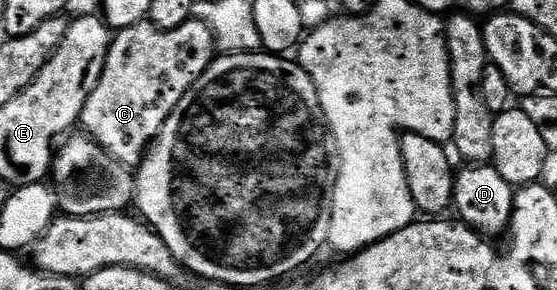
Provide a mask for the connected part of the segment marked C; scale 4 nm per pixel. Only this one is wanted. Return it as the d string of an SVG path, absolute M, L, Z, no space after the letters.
M194 17L185 21L185 25L177 25L177 29L161 29L150 21L118 28L111 41L101 81L97 81L97 89L93 89L93 93L89 93L85 101L82 130L100 147L104 147L117 162L132 169L138 168L149 150L149 145L158 139L165 121L169 121L173 109L177 109L181 97L189 93L192 85L202 77L205 69L209 69L209 65L216 58L215 35L209 25Z

